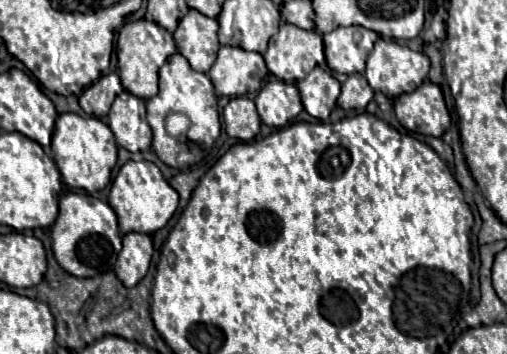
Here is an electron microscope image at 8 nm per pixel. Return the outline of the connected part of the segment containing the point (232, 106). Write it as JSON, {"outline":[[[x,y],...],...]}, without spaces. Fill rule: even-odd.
{"outline":[[[247,96],[231,98],[223,110],[223,120],[225,120],[227,134],[231,138],[245,140],[245,142],[253,140],[259,132],[259,126],[261,126],[255,102]]]}

